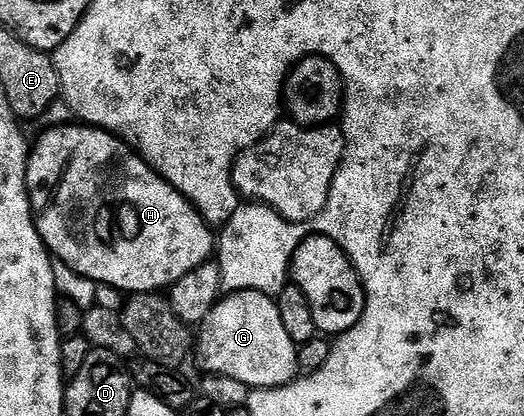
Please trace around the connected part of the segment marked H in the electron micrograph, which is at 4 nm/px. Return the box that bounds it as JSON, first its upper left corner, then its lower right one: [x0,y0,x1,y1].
[27,125,214,293]

